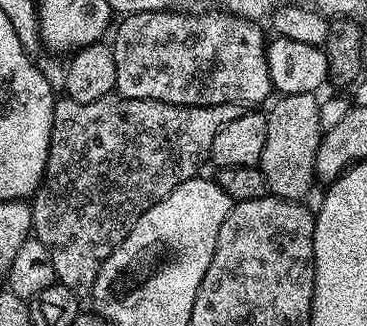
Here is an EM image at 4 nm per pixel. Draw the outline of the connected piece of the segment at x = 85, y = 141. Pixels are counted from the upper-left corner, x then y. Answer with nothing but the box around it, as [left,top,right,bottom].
[32,93,240,296]

